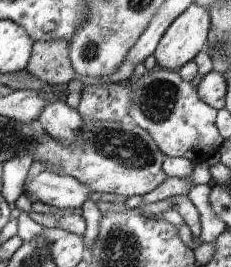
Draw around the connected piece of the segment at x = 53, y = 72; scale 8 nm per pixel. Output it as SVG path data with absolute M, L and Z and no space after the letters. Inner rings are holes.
M64 38L35 41L26 71L46 85L68 84L77 76L69 56L69 43Z

